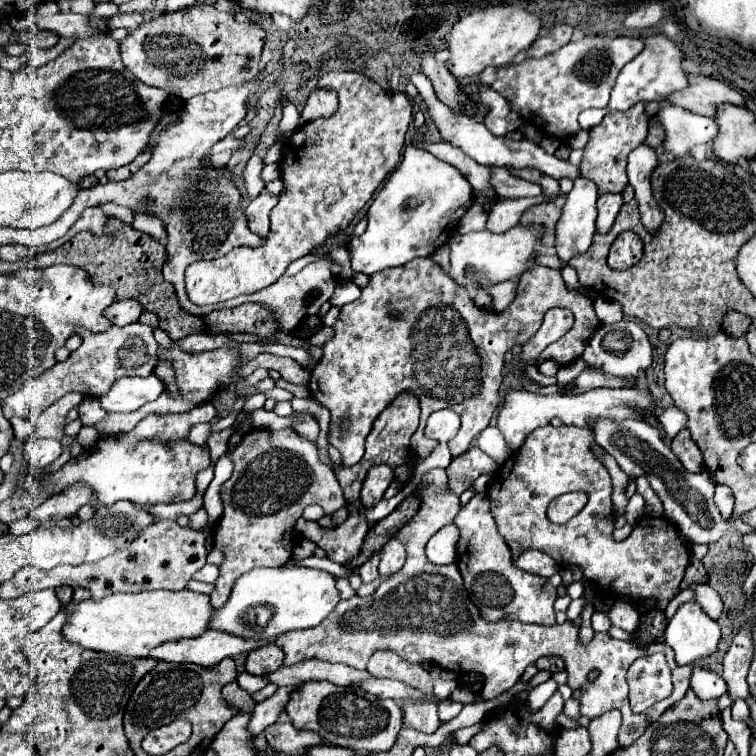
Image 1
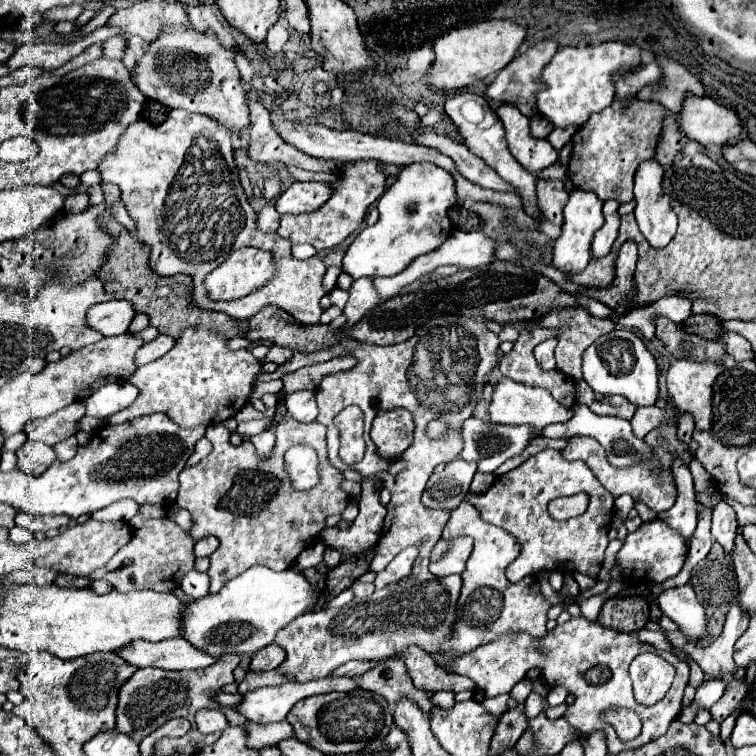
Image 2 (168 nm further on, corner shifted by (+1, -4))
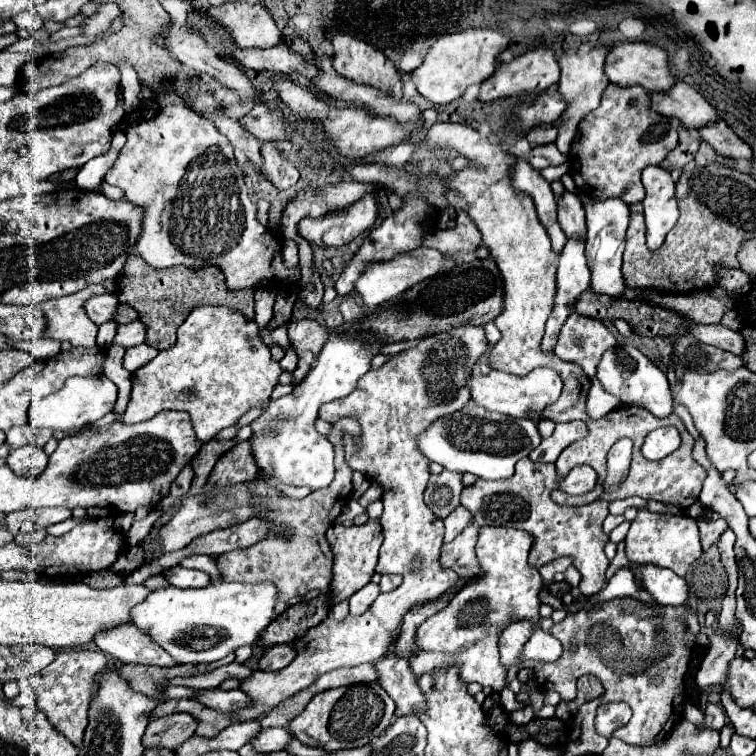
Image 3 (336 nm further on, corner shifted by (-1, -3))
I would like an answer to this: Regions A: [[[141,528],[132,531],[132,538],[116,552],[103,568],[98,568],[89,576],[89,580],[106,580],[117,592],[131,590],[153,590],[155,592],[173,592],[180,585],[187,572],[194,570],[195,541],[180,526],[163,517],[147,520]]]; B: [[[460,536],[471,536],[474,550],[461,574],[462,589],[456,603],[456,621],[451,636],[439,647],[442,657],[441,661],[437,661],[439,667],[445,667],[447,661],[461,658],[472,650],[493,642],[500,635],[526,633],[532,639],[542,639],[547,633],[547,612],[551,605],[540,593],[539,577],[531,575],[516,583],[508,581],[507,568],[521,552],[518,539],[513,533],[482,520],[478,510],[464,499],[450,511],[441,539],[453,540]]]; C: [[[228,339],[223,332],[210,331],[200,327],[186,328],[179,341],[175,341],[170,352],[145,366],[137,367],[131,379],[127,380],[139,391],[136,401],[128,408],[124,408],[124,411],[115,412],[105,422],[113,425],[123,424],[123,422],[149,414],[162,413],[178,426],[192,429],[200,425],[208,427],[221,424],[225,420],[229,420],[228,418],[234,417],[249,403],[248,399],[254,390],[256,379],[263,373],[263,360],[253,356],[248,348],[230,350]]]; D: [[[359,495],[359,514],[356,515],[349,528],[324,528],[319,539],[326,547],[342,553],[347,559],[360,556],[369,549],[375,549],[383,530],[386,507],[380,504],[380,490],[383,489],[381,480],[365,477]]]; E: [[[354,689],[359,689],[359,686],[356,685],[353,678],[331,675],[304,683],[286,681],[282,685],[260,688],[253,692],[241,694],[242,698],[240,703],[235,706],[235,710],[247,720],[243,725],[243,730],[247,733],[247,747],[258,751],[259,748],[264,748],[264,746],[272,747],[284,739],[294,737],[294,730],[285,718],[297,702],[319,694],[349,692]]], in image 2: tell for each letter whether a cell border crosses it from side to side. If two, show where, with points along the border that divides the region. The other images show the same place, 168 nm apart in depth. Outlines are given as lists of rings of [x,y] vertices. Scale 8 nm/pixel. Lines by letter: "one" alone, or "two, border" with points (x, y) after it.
A: one
B: one
C: one
D: one
E: two, border (284, 720), (268, 722), (247, 721)

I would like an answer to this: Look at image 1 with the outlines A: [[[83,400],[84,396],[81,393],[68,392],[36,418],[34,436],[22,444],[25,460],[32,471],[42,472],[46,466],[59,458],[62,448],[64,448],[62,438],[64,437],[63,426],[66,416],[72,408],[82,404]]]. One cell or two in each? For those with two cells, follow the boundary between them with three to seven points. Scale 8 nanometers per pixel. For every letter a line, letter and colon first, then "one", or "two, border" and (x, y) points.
A: two, border (34, 436), (53, 437), (61, 441)

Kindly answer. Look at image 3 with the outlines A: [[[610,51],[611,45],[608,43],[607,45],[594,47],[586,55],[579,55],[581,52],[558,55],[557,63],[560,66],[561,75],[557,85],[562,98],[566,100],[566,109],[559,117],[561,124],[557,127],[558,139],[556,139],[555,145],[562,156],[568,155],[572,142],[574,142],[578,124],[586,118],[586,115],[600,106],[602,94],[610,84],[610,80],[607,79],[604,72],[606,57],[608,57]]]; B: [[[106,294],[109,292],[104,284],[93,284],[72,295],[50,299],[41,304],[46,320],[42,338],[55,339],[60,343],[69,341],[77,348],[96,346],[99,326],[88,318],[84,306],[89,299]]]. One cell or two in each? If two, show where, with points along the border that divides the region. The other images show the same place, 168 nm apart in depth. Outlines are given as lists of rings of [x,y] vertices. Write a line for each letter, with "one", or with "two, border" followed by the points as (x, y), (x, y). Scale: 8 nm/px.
A: one
B: one

